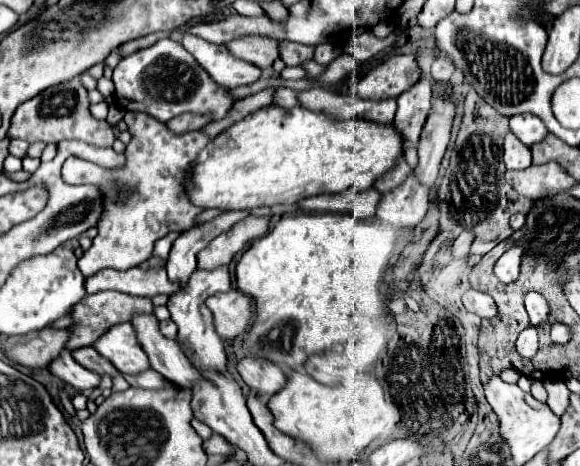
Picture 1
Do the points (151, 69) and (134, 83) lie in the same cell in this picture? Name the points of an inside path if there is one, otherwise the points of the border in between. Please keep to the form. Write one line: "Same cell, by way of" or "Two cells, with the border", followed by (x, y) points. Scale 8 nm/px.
Same cell, by way of (142, 77)

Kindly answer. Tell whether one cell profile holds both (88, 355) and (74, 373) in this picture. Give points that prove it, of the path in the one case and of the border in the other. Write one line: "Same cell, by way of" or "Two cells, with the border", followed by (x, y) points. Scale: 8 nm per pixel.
Two cells, with the border (71, 351), (77, 363), (82, 364), (88, 370), (93, 370), (102, 375)

